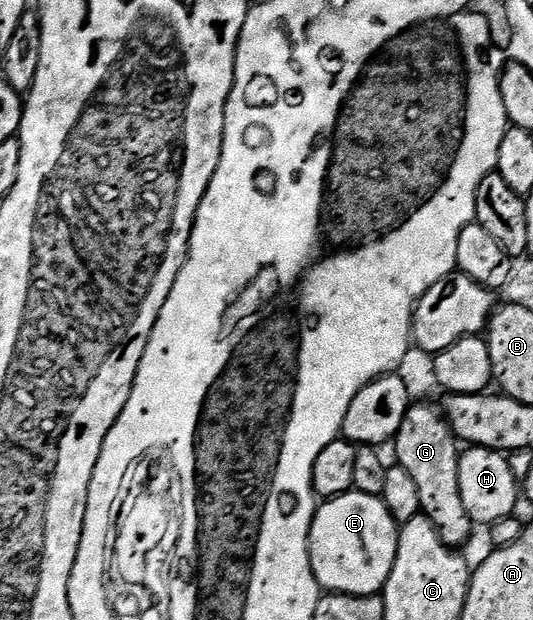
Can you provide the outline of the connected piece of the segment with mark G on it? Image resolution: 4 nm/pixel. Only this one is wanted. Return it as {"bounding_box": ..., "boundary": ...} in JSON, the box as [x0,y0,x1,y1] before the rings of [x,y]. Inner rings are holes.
{"bounding_box":[393,403,476,549],"boundary":[[[411,403],[393,441],[398,467],[408,470],[408,474],[412,474],[412,482],[416,482],[416,491],[420,493],[421,515],[432,522],[449,548],[461,549],[461,544],[468,543],[470,535],[476,531],[476,525],[468,518],[468,510],[464,510],[464,498],[460,498],[460,444],[447,424],[445,415],[439,409],[437,412],[430,404]]]}

